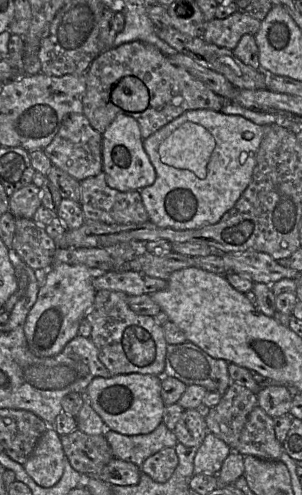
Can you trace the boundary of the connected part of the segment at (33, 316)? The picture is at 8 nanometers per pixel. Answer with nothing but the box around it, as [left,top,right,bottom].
[25,263,96,356]

